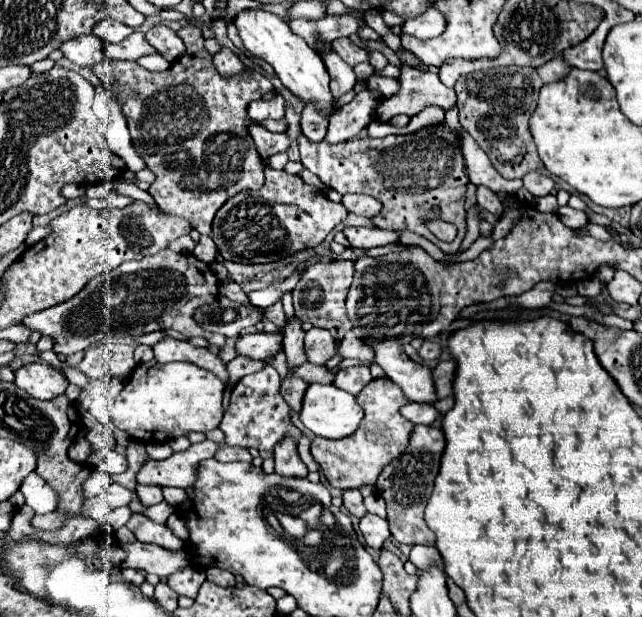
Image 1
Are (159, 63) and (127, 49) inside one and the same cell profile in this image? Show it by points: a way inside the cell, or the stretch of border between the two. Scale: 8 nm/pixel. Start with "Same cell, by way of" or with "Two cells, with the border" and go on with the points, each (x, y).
Two cells, with the border (138, 62), (138, 59), (141, 59), (146, 55), (157, 54)

